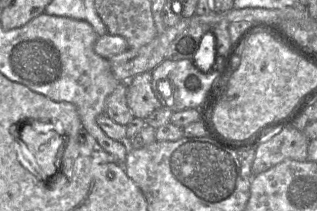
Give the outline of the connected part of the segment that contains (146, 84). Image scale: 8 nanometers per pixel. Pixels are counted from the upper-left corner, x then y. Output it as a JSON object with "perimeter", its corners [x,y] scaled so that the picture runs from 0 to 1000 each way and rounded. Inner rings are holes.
{"perimeter":[[[476,336],[432,351],[404,384],[397,464],[404,507],[429,559],[461,564],[511,507],[479,422]]]}

